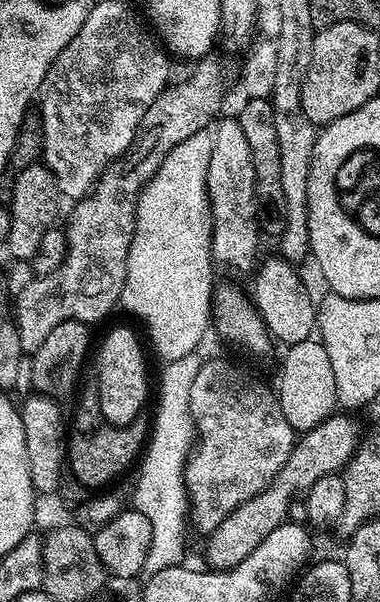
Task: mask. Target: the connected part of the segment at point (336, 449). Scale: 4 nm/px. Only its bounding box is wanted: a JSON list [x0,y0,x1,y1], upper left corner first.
[206,413,361,571]

